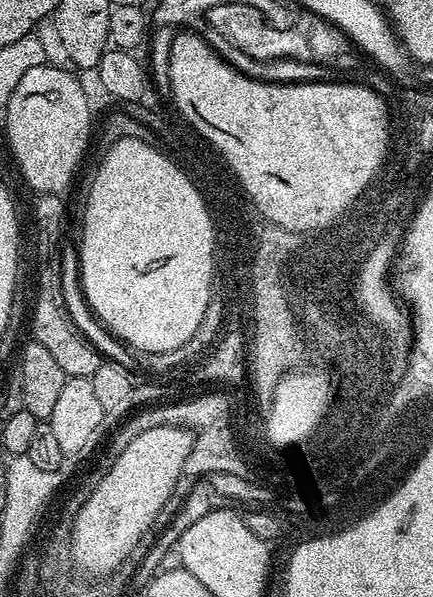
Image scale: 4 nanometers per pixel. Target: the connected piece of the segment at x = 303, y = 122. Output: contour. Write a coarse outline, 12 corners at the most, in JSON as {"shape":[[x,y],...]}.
{"shape":[[197,34],[172,105],[269,218],[317,228],[390,152],[368,85],[244,78]]}

